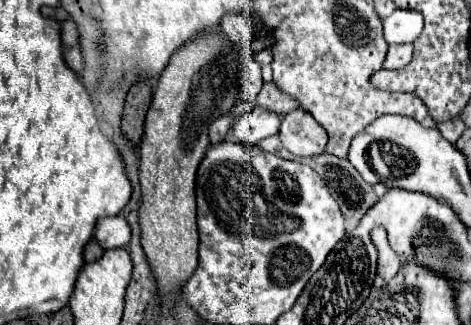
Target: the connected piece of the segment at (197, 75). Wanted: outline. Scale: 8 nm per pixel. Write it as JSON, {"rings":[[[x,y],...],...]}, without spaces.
{"rings":[[[204,30],[180,46],[162,70],[140,144],[142,246],[164,294],[178,292],[198,266],[194,176],[210,138],[210,124],[240,102],[240,48],[222,30]]]}

